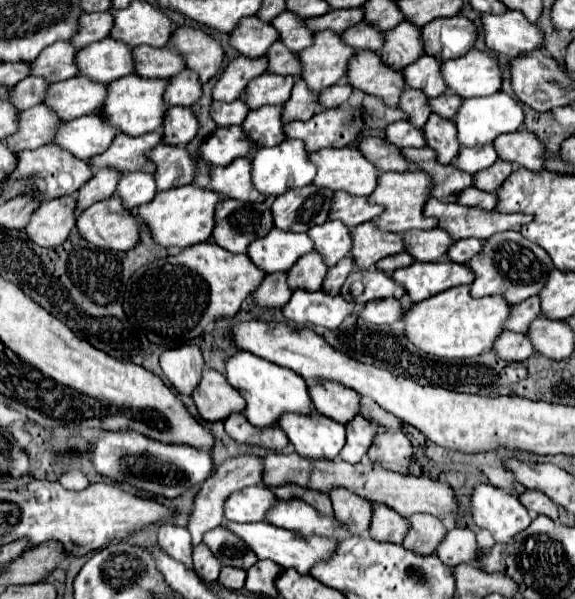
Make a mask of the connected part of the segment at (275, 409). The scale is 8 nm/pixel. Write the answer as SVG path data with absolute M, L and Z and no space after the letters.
M239 352L227 360L227 380L245 398L247 402L245 418L257 428L277 426L279 418L285 412L297 412L297 414L313 412L313 402L311 402L307 384L299 374L283 366L277 366L273 362L267 362L251 352Z

